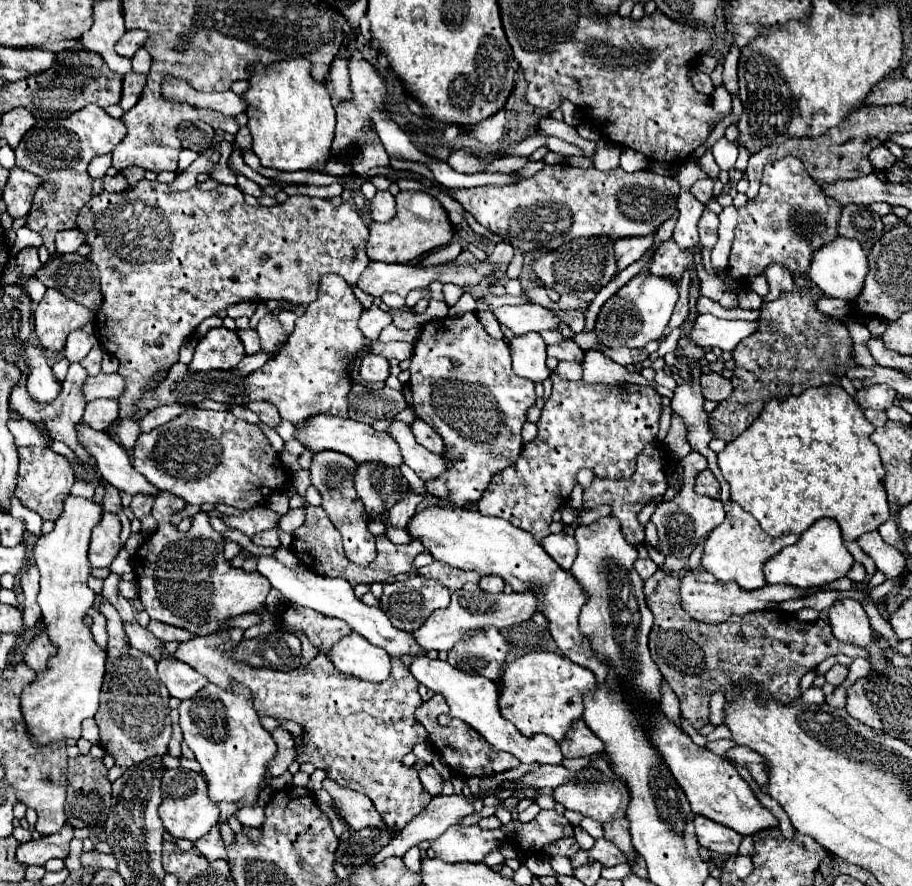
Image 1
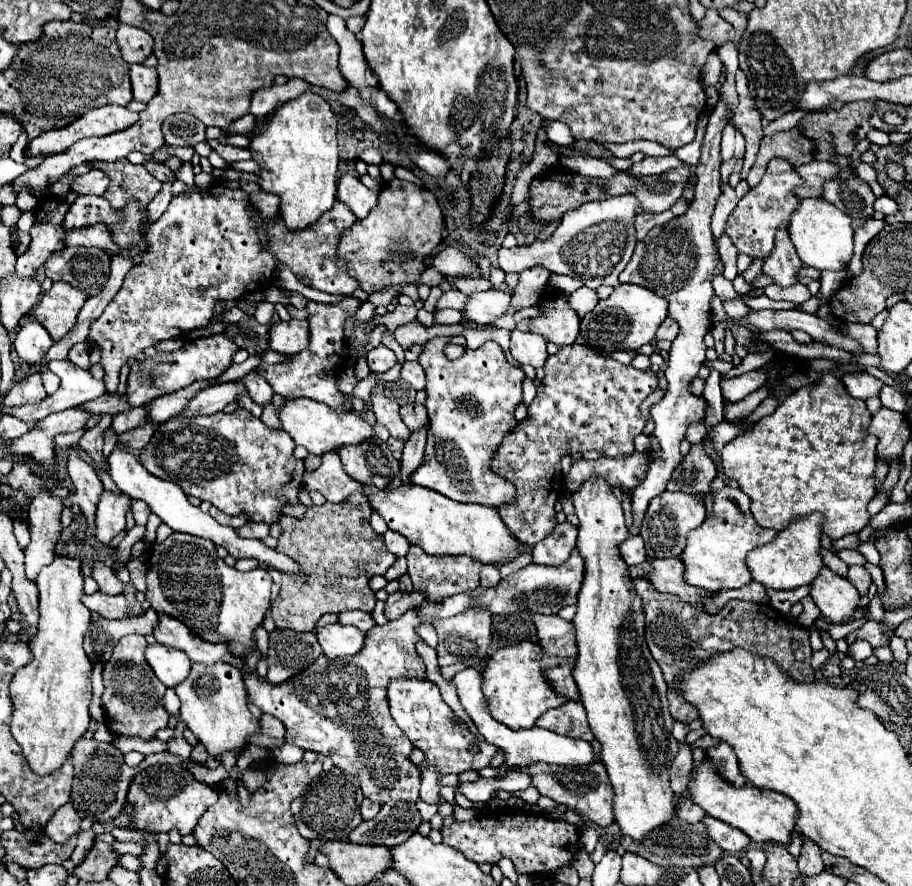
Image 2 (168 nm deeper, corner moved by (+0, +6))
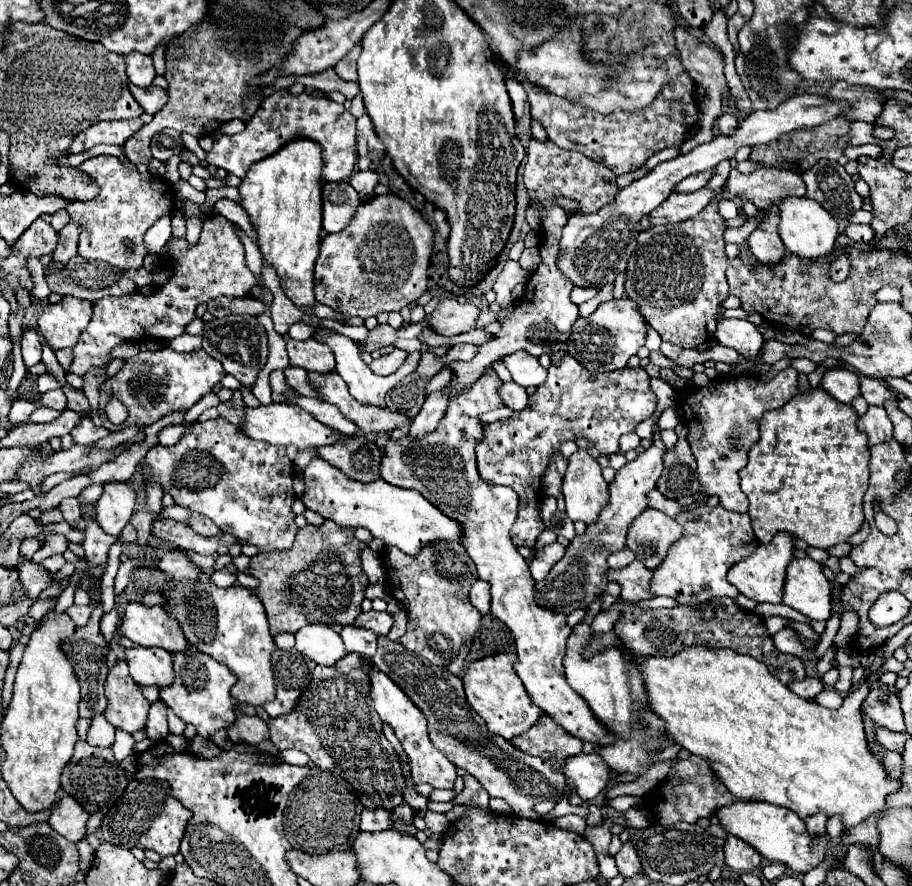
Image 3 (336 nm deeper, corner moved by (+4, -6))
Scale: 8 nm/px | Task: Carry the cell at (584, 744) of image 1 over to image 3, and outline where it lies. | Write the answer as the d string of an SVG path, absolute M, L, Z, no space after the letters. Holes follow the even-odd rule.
M546 714L540 716L530 730L514 736L510 742L514 748L526 754L556 760L558 764L564 764L568 758L582 752L582 742L574 736L568 736L568 732L554 724Z

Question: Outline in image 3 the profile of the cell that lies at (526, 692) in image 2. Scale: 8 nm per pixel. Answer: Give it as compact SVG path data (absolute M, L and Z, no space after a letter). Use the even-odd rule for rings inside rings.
M494 654L480 658L468 666L468 670L462 676L464 690L466 690L466 700L468 704L484 718L486 726L502 736L504 740L510 740L522 732L526 732L536 720L544 714L528 696L526 688L522 686L522 680L516 676L512 664L516 656L514 654Z

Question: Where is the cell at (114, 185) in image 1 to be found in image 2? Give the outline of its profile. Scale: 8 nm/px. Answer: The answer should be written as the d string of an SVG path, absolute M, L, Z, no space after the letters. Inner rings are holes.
M92 168L88 174L78 176L78 178L74 180L72 190L78 192L78 194L96 194L96 196L102 196L108 186L110 186L108 174L104 174L102 170Z

